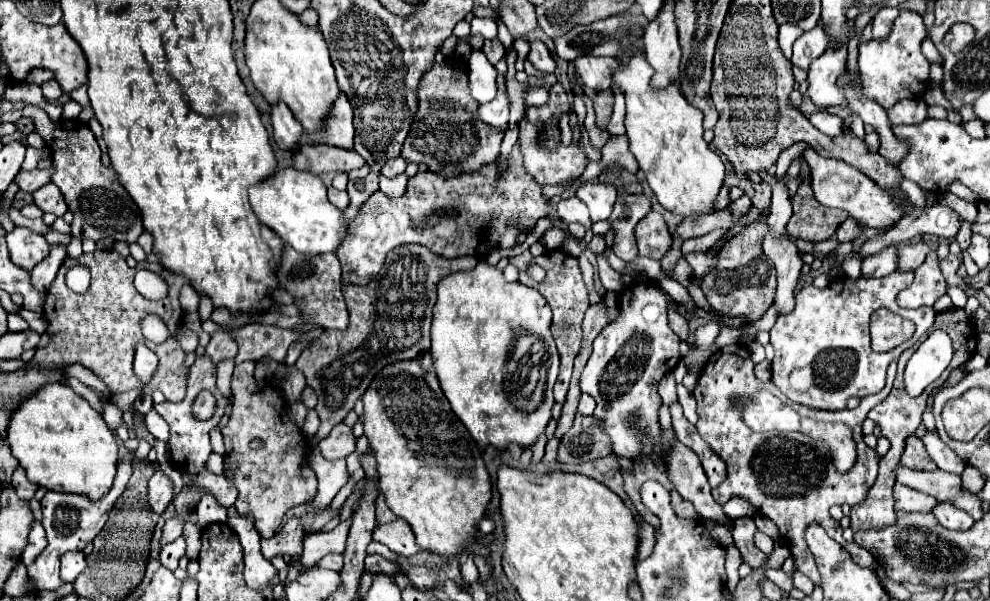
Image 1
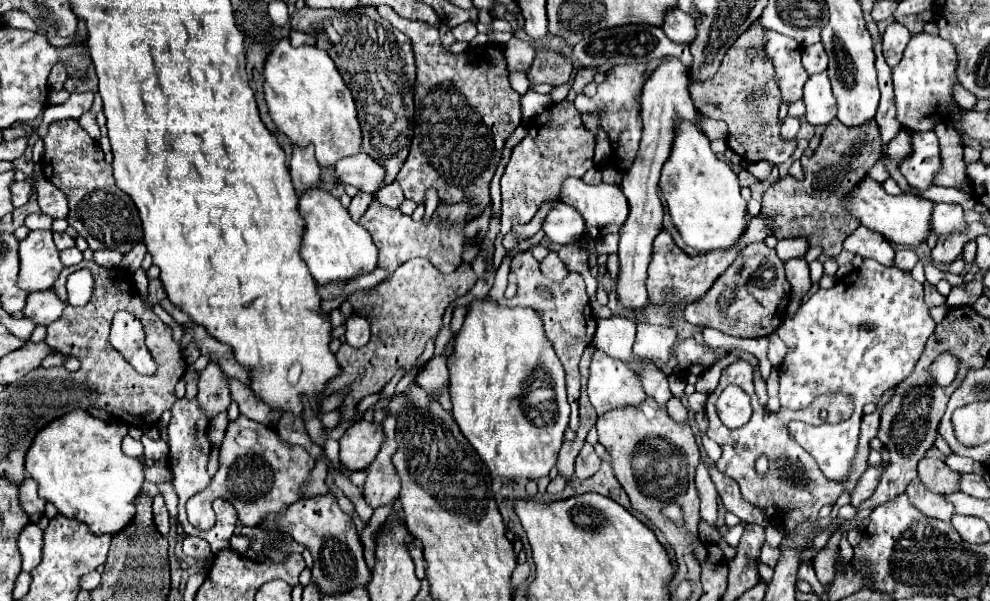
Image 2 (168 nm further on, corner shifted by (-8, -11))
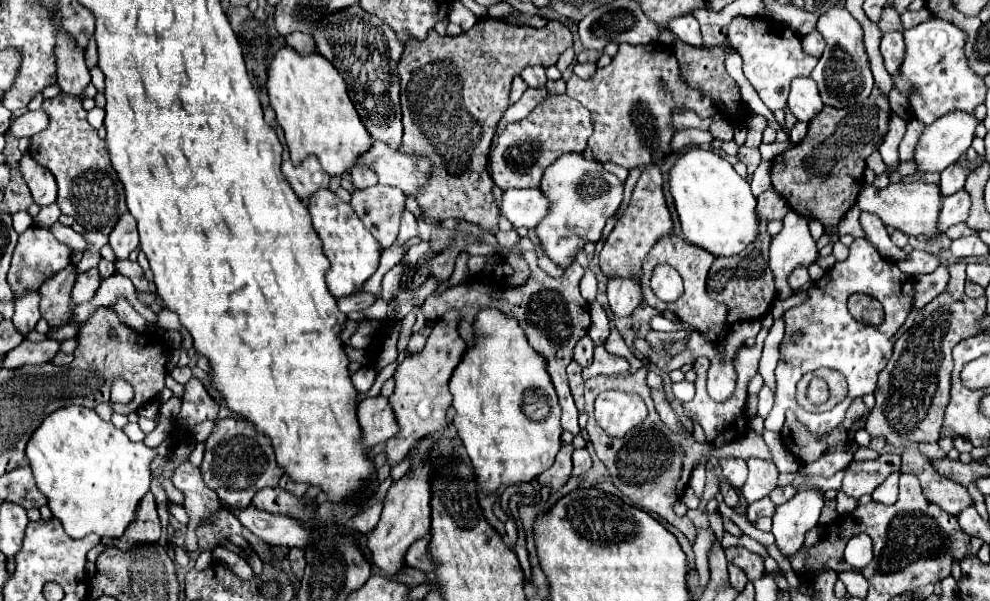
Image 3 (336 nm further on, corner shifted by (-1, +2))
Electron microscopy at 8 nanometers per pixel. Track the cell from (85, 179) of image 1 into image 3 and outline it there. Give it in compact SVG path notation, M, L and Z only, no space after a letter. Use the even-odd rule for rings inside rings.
M57 95L43 101L43 109L49 115L49 127L31 137L31 157L55 175L59 185L57 205L61 213L71 215L87 231L109 235L117 219L127 211L127 205L123 185L111 167L105 141L99 139L97 131L87 123L87 111L81 107L79 99Z

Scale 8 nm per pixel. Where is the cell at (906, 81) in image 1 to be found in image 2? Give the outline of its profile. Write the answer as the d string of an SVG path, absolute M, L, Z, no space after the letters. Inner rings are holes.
M920 32L910 38L900 64L892 70L898 122L912 132L932 130L934 124L948 120L948 104L952 102L952 84L956 78L956 52L952 44L940 36Z

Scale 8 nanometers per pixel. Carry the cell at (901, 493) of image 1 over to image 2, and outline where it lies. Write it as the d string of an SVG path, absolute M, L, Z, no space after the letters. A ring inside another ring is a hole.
M918 478L908 484L906 494L908 494L908 500L912 502L912 506L918 508L924 516L948 522L950 516L952 516L952 512L954 512L952 504L948 504L940 494L928 492Z

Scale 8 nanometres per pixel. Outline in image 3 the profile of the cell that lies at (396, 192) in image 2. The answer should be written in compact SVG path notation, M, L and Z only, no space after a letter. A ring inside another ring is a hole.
M373 185L353 193L351 207L373 233L383 249L391 247L399 235L401 215L405 211L405 193L387 185Z

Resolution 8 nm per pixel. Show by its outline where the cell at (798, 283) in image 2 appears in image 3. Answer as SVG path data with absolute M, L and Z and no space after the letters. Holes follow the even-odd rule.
M797 269L797 271L793 271L793 275L789 277L789 285L791 285L791 289L793 289L793 291L805 289L803 285L809 285L809 283L811 283L811 279L809 279L807 269Z

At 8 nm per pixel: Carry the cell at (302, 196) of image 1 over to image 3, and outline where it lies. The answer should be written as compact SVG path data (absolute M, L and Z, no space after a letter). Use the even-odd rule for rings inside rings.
M329 189L317 191L313 199L309 199L307 209L313 219L313 227L317 229L317 235L323 241L323 253L331 261L331 269L327 273L327 287L333 293L333 297L349 297L363 287L363 283L377 271L379 267L379 255L381 247L377 239L365 229L361 219L357 219L357 213L349 203L343 203L335 193Z

